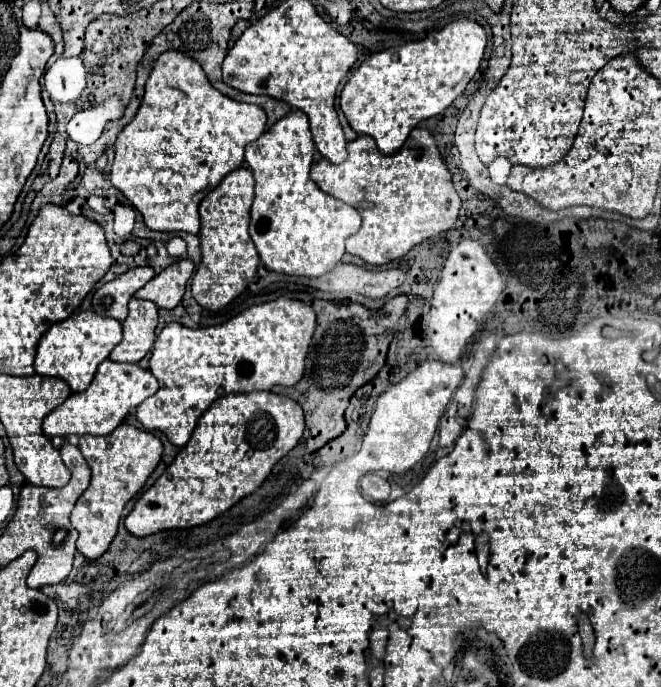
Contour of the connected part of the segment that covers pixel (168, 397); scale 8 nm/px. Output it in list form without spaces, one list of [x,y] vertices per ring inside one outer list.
[[[285,296],[255,304],[219,326],[191,330],[169,322],[151,350],[149,370],[157,376],[159,390],[137,406],[137,420],[145,430],[161,430],[171,444],[185,446],[199,416],[219,396],[299,382],[313,332],[313,308]]]

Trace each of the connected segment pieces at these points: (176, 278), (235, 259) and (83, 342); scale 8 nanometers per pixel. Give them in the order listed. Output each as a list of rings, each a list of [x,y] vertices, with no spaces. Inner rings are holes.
[[[189,258],[177,260],[175,264],[167,266],[161,274],[157,274],[153,280],[149,280],[143,288],[139,288],[135,296],[141,300],[151,300],[159,308],[175,308],[185,294],[185,284],[191,278],[193,270],[195,264]]]
[[[243,166],[229,172],[217,188],[213,188],[199,204],[201,216],[201,264],[191,280],[193,298],[207,310],[217,312],[227,306],[233,298],[237,298],[247,282],[255,276],[259,256],[253,240],[249,238],[249,208],[253,202],[253,172]]]
[[[93,310],[75,312],[63,322],[53,324],[43,338],[39,340],[35,354],[35,372],[43,376],[55,376],[65,380],[73,392],[83,392],[95,372],[97,366],[109,356],[109,352],[121,342],[121,322],[115,318],[103,318]]]

